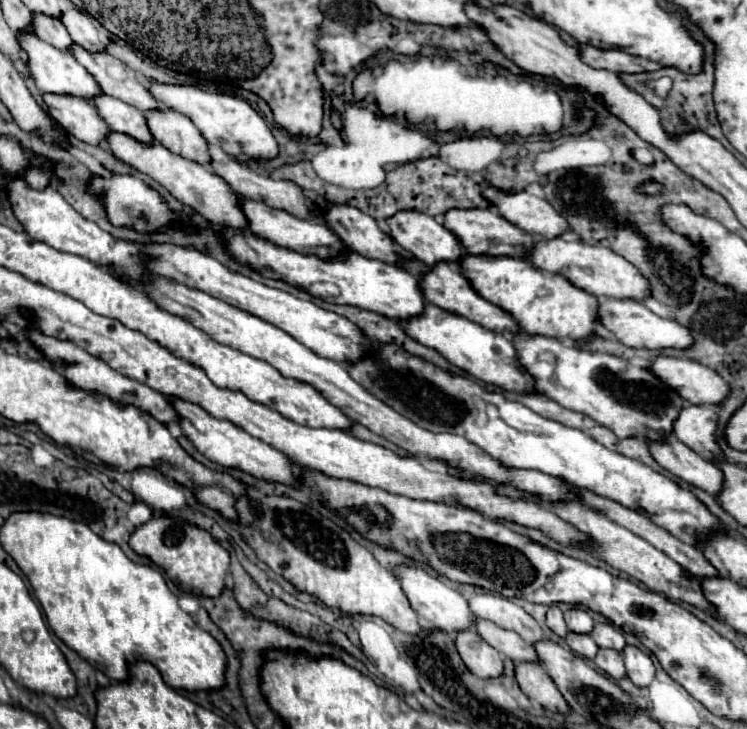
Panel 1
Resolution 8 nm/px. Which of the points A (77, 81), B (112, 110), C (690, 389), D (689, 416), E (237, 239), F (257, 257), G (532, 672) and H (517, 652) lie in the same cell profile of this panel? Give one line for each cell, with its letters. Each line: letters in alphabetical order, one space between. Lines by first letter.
A
B
C
D
E F
G
H

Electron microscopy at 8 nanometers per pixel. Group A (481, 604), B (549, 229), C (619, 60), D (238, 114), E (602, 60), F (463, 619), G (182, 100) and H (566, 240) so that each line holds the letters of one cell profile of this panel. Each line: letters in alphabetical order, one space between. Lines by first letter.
A
B
C E
D G
F
H

